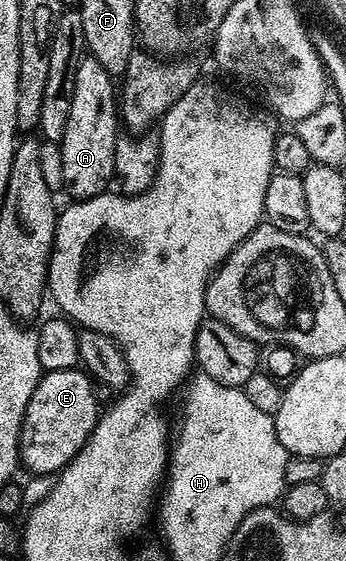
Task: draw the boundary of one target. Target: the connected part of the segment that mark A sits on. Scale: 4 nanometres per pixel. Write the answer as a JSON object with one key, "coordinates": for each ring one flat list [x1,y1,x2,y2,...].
{"coordinates":[[84,57,79,64,79,72,75,72,75,92,71,96,71,116,67,116,67,128,63,132,63,140,59,144,63,156,63,190,73,200,93,198,96,194,104,194,114,181,113,161,115,160,116,142,119,137,119,94,115,89,114,75,99,64,99,60]]}

